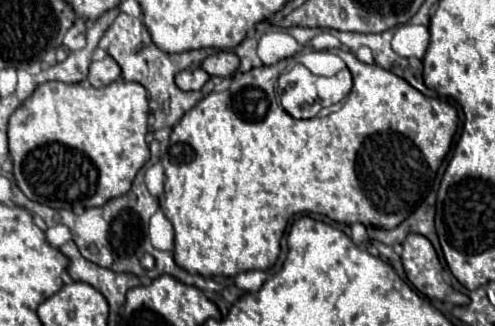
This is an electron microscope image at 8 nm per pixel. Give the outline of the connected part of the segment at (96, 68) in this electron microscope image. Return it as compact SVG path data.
M107 56L105 60L93 62L93 64L89 66L87 82L89 82L91 86L95 86L95 88L101 88L101 86L107 86L107 84L115 82L119 76L121 76L119 64L117 64L111 56Z

